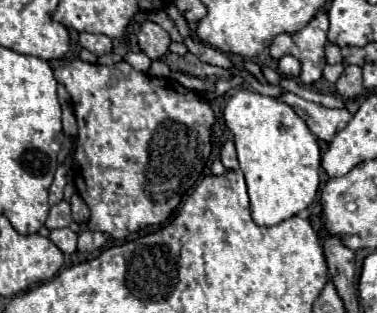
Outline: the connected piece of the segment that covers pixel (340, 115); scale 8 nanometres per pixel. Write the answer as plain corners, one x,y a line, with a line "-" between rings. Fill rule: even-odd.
284,93
284,95
280,95
280,99
284,103
288,103
306,121
310,131
320,141
326,141
326,143
334,137
336,131
344,129
352,117
346,109
328,109
318,103
306,101
294,93

